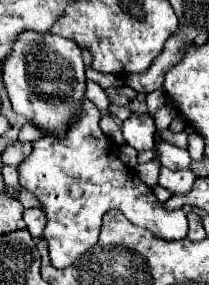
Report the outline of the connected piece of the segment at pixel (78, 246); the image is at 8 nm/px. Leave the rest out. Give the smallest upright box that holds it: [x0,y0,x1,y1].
[18,101,188,269]

